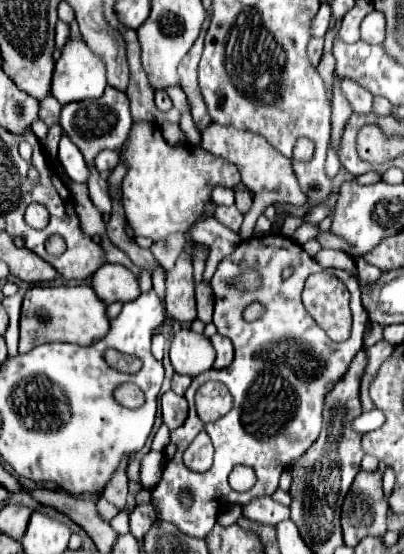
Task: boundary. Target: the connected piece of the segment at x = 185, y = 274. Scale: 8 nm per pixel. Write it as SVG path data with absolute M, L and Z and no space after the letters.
M181 254L171 272L167 272L167 290L165 306L173 320L193 322L195 312L195 284L193 284L193 266L189 256Z

